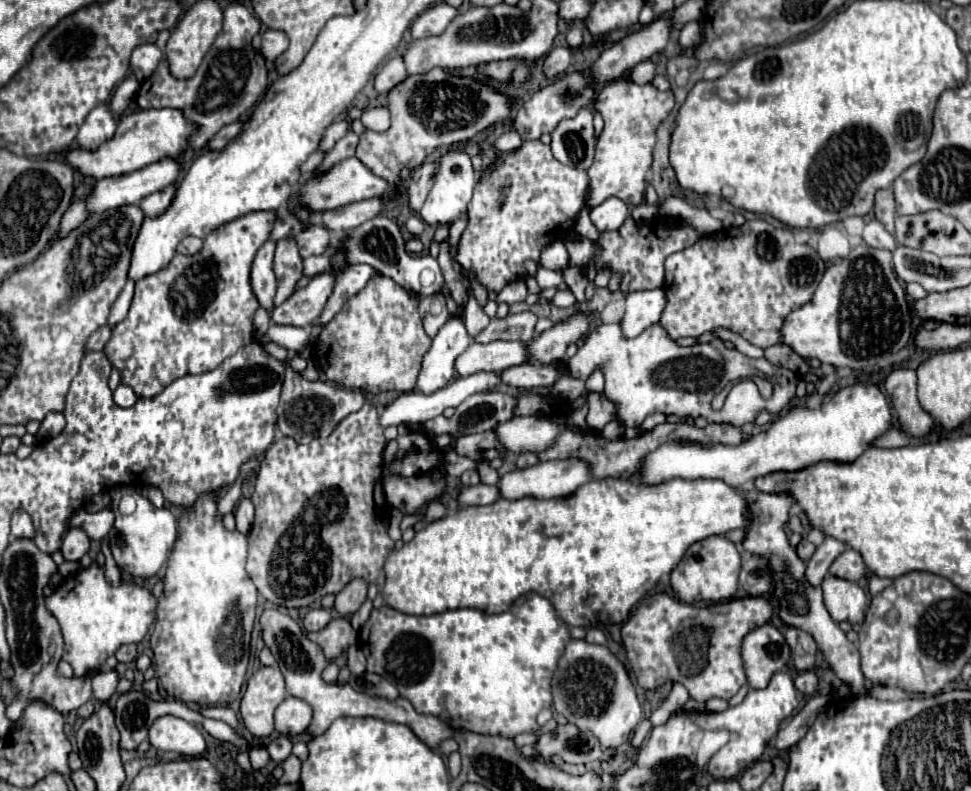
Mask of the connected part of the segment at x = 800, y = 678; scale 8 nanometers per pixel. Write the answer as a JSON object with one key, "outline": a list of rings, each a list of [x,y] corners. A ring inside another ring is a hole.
{"outline":[[[812,670],[800,672],[800,674],[796,676],[796,680],[794,680],[794,686],[796,686],[800,692],[804,692],[804,694],[814,694],[814,692],[816,692],[816,686],[818,686],[818,678],[816,678],[816,674],[814,674]]]}

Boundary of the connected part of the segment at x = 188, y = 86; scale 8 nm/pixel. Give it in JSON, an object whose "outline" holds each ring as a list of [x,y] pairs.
{"outline":[[[230,2],[224,8],[224,22],[228,22],[228,30],[222,30],[218,34],[212,48],[204,56],[198,72],[192,78],[176,80],[168,72],[168,62],[162,60],[158,64],[158,72],[154,72],[146,82],[142,82],[136,98],[142,110],[168,106],[184,110],[184,114],[200,126],[198,134],[190,138],[190,146],[194,150],[202,150],[222,126],[240,120],[240,116],[252,110],[268,88],[264,56],[252,48],[252,38],[260,32],[260,22],[240,2]]]}

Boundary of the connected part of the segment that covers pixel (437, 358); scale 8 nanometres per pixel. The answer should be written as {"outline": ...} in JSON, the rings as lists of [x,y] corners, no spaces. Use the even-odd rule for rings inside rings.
{"outline":[[[452,316],[446,326],[440,328],[422,360],[422,370],[416,384],[418,390],[424,394],[432,394],[444,388],[454,376],[456,358],[470,346],[470,342],[472,340],[464,328],[464,322]]]}

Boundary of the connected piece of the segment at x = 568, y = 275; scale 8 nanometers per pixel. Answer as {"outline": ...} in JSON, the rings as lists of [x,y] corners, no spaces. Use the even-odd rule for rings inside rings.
{"outline":[[[568,268],[566,272],[564,272],[564,280],[568,280],[568,286],[570,286],[570,290],[576,294],[576,298],[578,298],[578,302],[582,302],[584,300],[584,286],[586,284],[580,284],[582,288],[578,290],[578,282],[584,282],[584,278],[582,278],[584,274],[582,274],[582,270],[580,268]]]}

